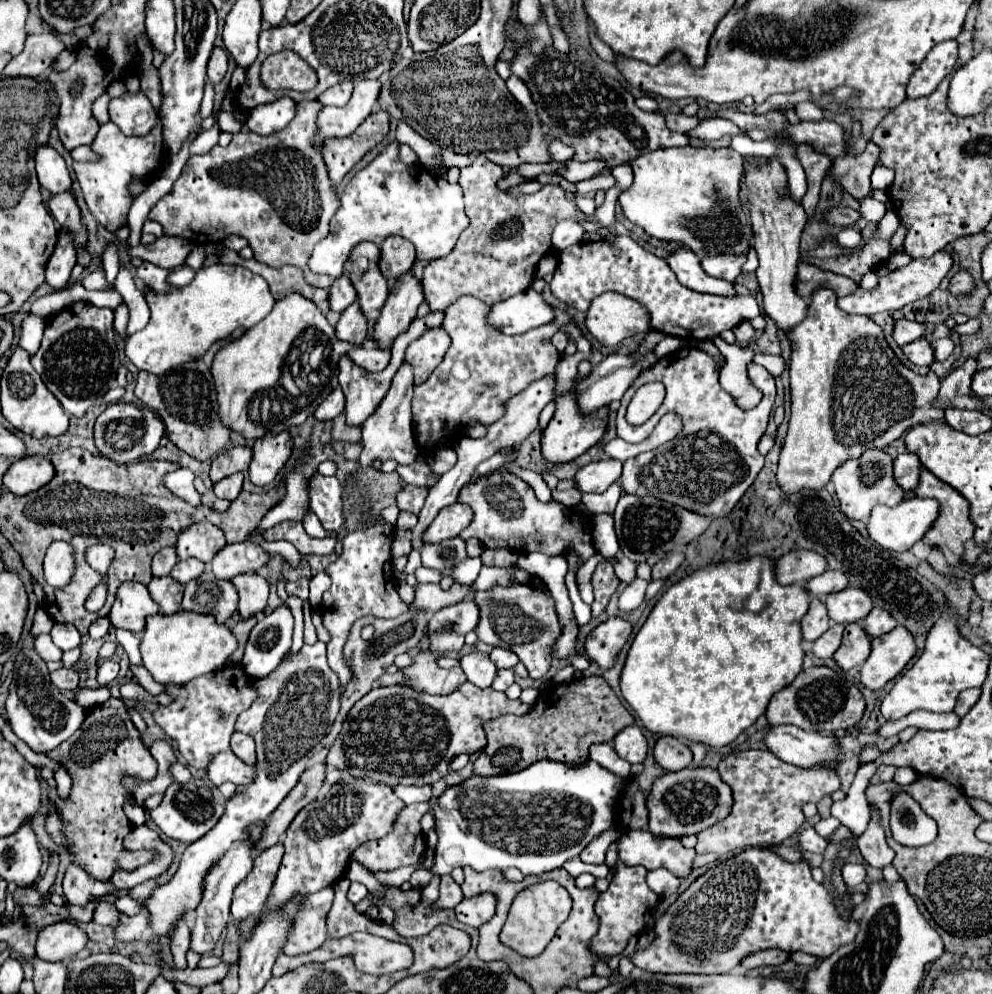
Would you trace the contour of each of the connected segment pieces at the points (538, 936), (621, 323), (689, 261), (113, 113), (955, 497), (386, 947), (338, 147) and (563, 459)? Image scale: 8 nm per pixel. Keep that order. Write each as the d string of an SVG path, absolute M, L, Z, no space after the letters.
M555 881L537 883L515 897L509 909L507 923L501 931L501 943L525 957L535 957L549 945L557 927L567 919L569 909L571 909L571 897L559 883Z
M603 293L591 301L587 329L603 345L617 345L625 337L649 331L649 311L621 293Z
M679 247L677 251L673 251L667 257L669 267L675 271L679 283L683 283L685 287L699 291L699 293L713 293L713 295L725 295L725 297L735 297L735 285L729 281L721 281L715 277L709 277L701 263L699 257L685 247Z
M141 89L111 99L109 117L125 135L147 135L157 121L157 113Z
M921 467L919 483L917 483L917 487L915 487L911 493L913 493L915 497L919 497L919 493L925 493L925 497L937 499L939 505L941 505L941 513L939 513L939 517L937 517L937 523L933 525L933 529L929 529L929 533L925 533L923 541L925 541L929 547L933 547L933 545L937 545L937 547L947 547L947 549L951 549L957 557L961 557L961 555L963 555L963 543L965 543L969 537L973 537L973 531L975 531L971 519L969 519L969 503L967 503L967 499L965 499L961 493L957 493L953 487L949 487L947 483L943 483L941 479L937 479L933 473L929 473L929 469L925 469L925 467Z
M353 933L353 935L347 935L347 937L341 937L341 939L327 939L321 947L317 947L315 951L309 951L301 957L289 957L289 955L281 955L277 957L275 961L275 967L273 967L273 975L279 977L287 971L293 971L297 965L303 965L303 963L309 963L309 961L329 961L329 959L335 959L335 957L341 957L341 955L353 955L353 961L355 961L355 967L363 973L371 973L371 975L385 975L385 973L393 973L393 971L399 971L399 969L405 969L413 963L413 951L409 945L405 943L395 943L395 941L387 941L383 937L377 937L377 935L369 935L369 933Z
M371 113L361 127L345 139L327 141L323 147L323 161L329 169L329 179L333 181L333 191L339 187L343 177L353 169L365 153L369 153L377 143L381 143L389 133L389 113Z
M575 387L559 397L557 401L557 411L553 415L553 419L549 421L549 425L545 427L543 431L543 437L541 437L541 453L543 453L543 459L553 463L553 465L561 465L561 463L569 463L573 459L577 459L579 455L583 455L587 449L591 449L605 433L605 427L607 427L607 407L583 417L581 413L577 413L577 401L575 401Z

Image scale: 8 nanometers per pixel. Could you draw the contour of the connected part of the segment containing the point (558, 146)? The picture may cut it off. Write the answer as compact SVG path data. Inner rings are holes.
M551 141L549 143L549 155L551 155L551 161L567 161L567 159L571 159L573 149L561 141Z

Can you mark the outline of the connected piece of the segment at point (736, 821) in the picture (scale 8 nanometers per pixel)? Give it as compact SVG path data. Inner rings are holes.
M739 751L721 759L721 779L731 787L735 805L727 819L701 831L697 835L697 853L729 855L745 847L767 847L779 845L797 829L801 829L805 817L801 807L805 803L817 803L823 795L839 789L839 775L835 771L807 771L789 765L769 751Z

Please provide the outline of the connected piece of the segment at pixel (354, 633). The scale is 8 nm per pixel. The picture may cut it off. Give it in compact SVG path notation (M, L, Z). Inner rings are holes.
M403 613L397 619L373 619L373 617L363 617L359 619L349 635L349 641L345 645L345 659L349 661L349 665L353 667L353 681L347 685L347 689L341 693L341 715L347 715L349 709L357 703L357 699L361 699L363 695L369 693L369 689L373 689L373 683L377 681L377 677L381 677L385 673L385 669L393 663L393 659L399 653L407 653L411 647L415 647L419 643L419 639L423 637L427 629L427 615L425 613ZM363 625L375 625L375 637L373 641L363 641L361 639L361 627Z

